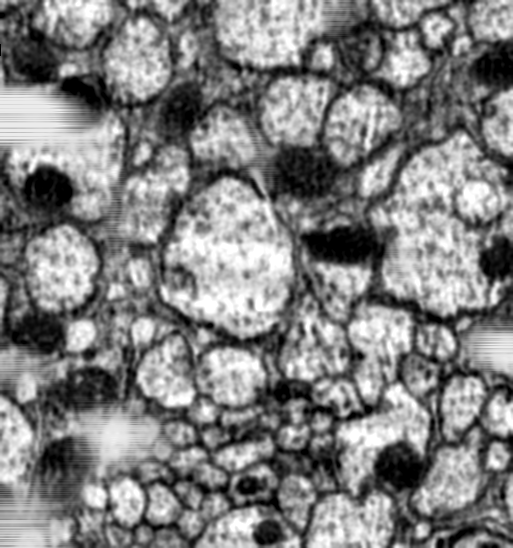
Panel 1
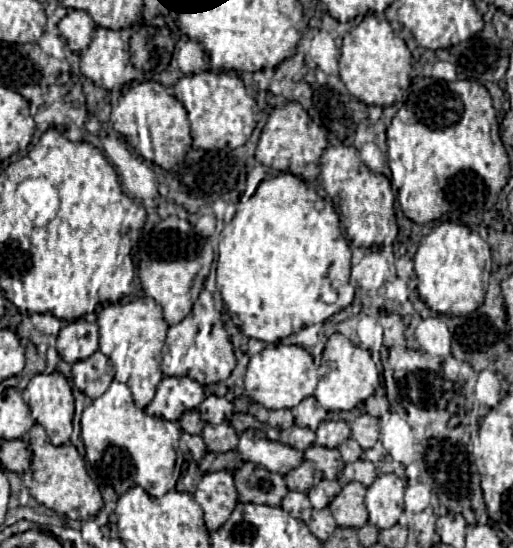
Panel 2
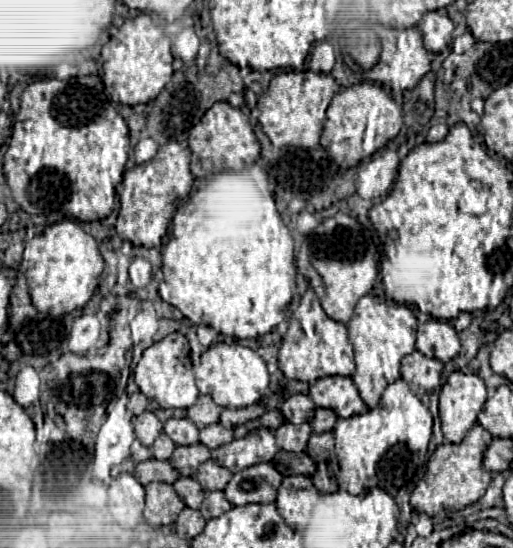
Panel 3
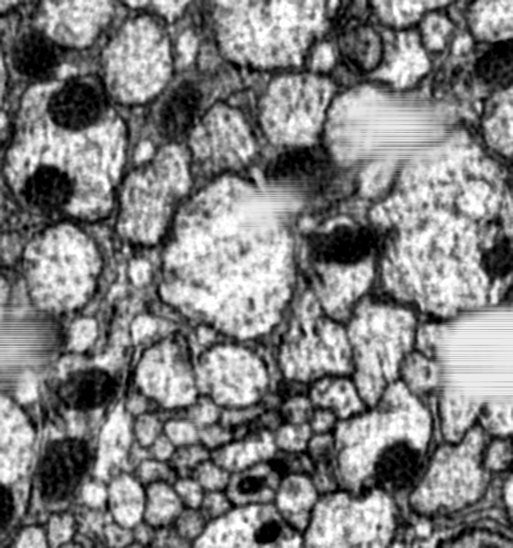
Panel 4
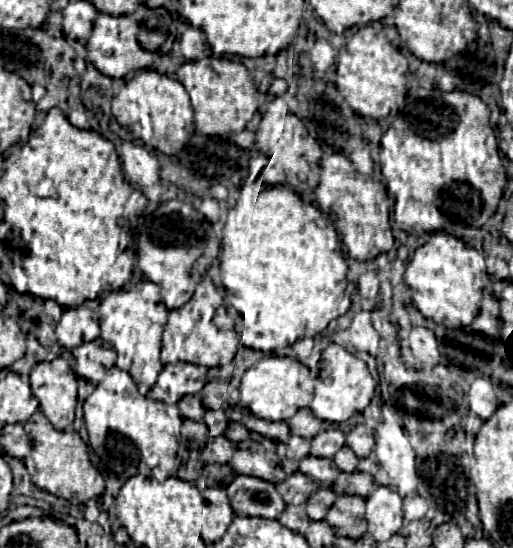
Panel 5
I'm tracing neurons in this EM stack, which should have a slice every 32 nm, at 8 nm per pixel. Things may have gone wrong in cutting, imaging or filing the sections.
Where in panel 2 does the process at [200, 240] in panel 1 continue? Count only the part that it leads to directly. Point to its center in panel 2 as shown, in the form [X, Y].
[282, 265]

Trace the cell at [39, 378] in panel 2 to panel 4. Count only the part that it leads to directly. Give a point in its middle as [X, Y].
[462, 399]

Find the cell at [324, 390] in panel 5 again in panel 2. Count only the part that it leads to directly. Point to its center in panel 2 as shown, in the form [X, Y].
[347, 375]

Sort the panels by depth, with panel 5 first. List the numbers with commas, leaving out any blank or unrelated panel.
5, 3, 4, 1, 2

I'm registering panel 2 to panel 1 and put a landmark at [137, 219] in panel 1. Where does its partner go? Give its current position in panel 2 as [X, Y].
[375, 219]

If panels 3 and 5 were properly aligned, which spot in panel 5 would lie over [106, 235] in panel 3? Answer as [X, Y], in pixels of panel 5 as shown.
[403, 248]

